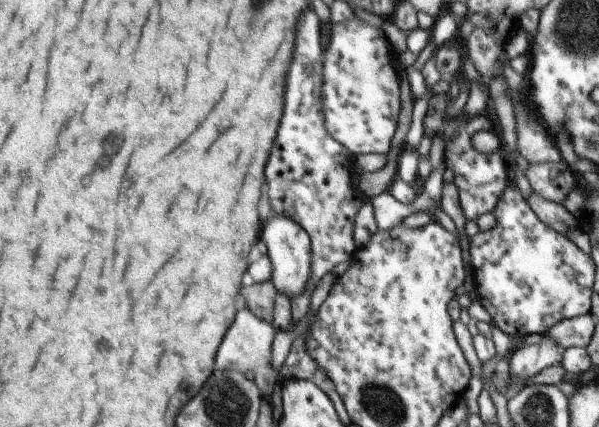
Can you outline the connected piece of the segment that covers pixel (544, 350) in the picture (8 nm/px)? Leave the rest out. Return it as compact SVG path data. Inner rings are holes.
M546 334L542 335L540 344L521 346L510 352L506 360L506 364L510 366L508 397L523 390L540 370L562 364L564 353L564 348L560 348L558 342L550 340Z

